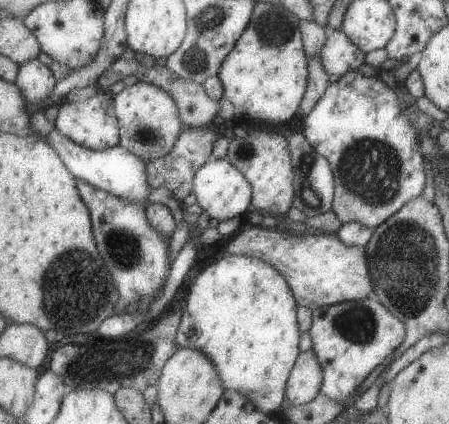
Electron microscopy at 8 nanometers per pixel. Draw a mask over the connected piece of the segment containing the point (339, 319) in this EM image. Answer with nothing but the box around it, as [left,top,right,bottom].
[308,297,407,406]

